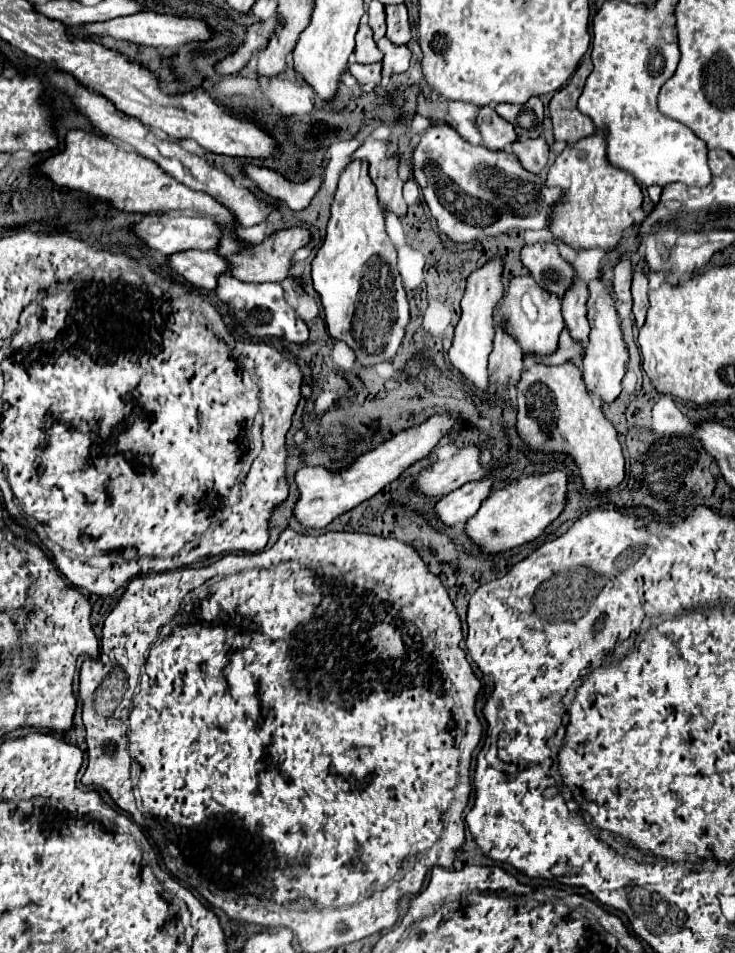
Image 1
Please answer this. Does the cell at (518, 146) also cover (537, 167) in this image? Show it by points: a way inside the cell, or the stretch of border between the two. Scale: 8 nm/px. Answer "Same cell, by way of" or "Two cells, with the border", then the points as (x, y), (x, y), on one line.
Same cell, by way of (536, 167)

